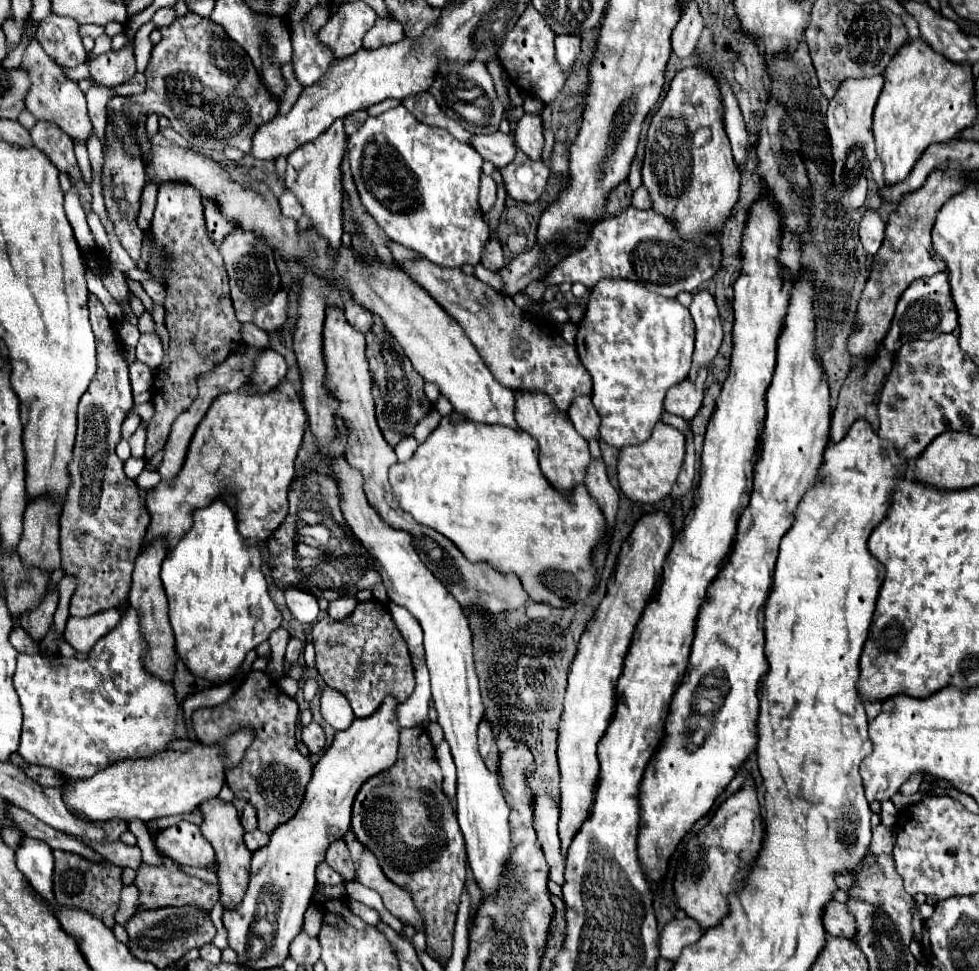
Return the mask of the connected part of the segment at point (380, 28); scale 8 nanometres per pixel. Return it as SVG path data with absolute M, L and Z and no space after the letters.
M378 19L376 25L366 33L364 37L364 47L382 47L382 45L390 45L396 43L398 39L404 37L404 27L394 21L394 19Z

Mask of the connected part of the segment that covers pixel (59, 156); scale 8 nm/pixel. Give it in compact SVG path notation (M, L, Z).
M36 121L36 125L30 129L30 137L34 145L42 149L60 171L66 171L70 175L72 183L78 183L82 205L88 211L92 195L80 179L80 167L74 157L74 141L64 131L60 131L54 123L46 123L46 121Z

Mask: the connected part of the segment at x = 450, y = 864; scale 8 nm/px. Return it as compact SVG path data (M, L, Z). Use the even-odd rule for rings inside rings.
M418 725L414 729L402 729L396 763L390 767L390 771L386 769L376 777L370 777L360 787L352 807L352 831L356 833L356 839L376 855L384 875L398 887L410 891L414 905L418 911L422 911L422 915L426 915L426 927L430 927L432 939L438 943L448 943L454 935L456 911L466 881L466 851L452 801L442 789L442 769L436 761L434 745L424 727ZM418 825L424 827L422 837L414 835L414 827Z

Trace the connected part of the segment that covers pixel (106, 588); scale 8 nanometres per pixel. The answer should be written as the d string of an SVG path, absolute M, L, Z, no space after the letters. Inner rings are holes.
M90 295L90 321L96 333L98 371L78 405L78 433L74 459L68 465L70 487L60 517L62 569L78 579L70 601L70 615L94 615L98 611L120 607L132 587L134 559L150 525L150 515L138 495L138 485L122 471L116 455L120 427L134 407L128 379L128 365L122 355L122 343L112 331L112 323L102 303Z

